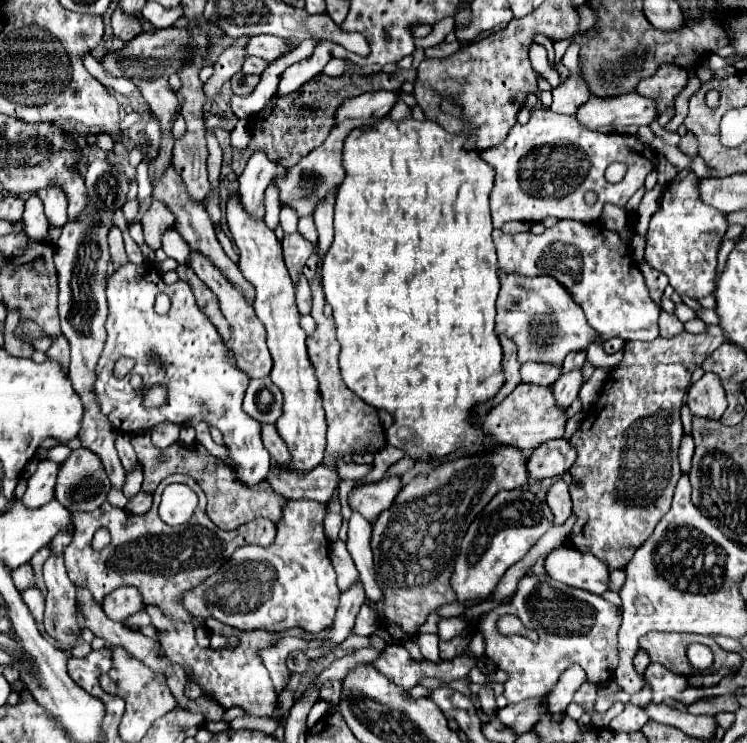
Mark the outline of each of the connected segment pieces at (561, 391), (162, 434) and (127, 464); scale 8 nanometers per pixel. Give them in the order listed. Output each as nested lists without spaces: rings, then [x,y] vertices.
[[[575,369],[575,371],[569,371],[569,373],[561,375],[553,383],[553,393],[555,393],[557,403],[561,407],[569,407],[571,401],[577,399],[579,389],[583,387],[583,383],[585,383],[585,377],[583,377],[583,371],[581,369]]]
[[[159,423],[159,427],[151,429],[153,445],[159,449],[167,449],[169,445],[179,441],[179,431],[181,431],[181,427],[175,427],[173,423]]]
[[[119,431],[117,441],[115,441],[115,447],[117,447],[117,453],[119,453],[119,457],[121,457],[123,467],[125,467],[125,469],[131,469],[131,467],[135,465],[137,455],[135,455],[131,443],[129,443],[129,435],[123,435],[123,431]]]

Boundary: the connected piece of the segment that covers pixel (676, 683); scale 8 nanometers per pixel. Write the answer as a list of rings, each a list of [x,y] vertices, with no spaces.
[[[651,663],[647,667],[647,681],[653,689],[653,703],[665,703],[665,701],[673,701],[673,697],[681,691],[685,691],[689,685],[687,685],[687,679],[683,675],[677,675],[677,673],[671,673],[669,669],[661,667],[659,663]]]

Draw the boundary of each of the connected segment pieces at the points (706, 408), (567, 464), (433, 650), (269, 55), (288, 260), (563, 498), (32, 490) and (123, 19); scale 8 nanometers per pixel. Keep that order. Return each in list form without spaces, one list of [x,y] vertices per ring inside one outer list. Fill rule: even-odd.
[[[705,373],[697,383],[691,385],[687,405],[695,417],[707,417],[719,421],[727,409],[725,391],[715,373]]]
[[[555,439],[539,445],[527,461],[529,475],[533,479],[563,477],[575,463],[577,451],[567,439]]]
[[[417,633],[413,637],[413,641],[419,645],[421,649],[421,655],[427,659],[427,661],[433,661],[433,663],[439,663],[439,637],[437,635],[429,635],[429,633]]]
[[[257,35],[249,41],[247,45],[247,53],[249,55],[255,55],[255,57],[261,57],[265,61],[275,61],[279,59],[281,55],[289,53],[291,49],[287,47],[287,39],[279,39],[275,35]]]
[[[299,233],[285,235],[285,239],[283,239],[283,255],[285,255],[285,265],[287,265],[293,279],[303,269],[307,257],[311,255],[311,249],[313,249],[311,243],[307,243]]]
[[[557,481],[555,485],[551,485],[551,489],[547,491],[547,505],[555,515],[555,525],[563,525],[571,517],[571,497],[565,481]]]
[[[41,461],[37,465],[37,471],[31,475],[31,479],[27,483],[27,491],[21,497],[21,503],[25,507],[37,509],[37,507],[49,503],[51,499],[55,499],[53,487],[55,487],[57,469],[59,469],[59,465],[53,461]]]
[[[115,11],[113,17],[111,17],[111,27],[113,27],[113,33],[123,39],[125,43],[131,41],[135,35],[141,35],[143,33],[143,27],[141,27],[141,19],[127,19],[127,15],[123,15],[121,11]]]

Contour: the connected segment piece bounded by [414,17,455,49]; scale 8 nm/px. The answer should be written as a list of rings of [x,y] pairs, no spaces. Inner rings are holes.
[[[447,17],[432,27],[432,32],[425,38],[415,38],[415,47],[426,49],[433,47],[445,40],[445,37],[454,29],[455,19],[453,17]]]

